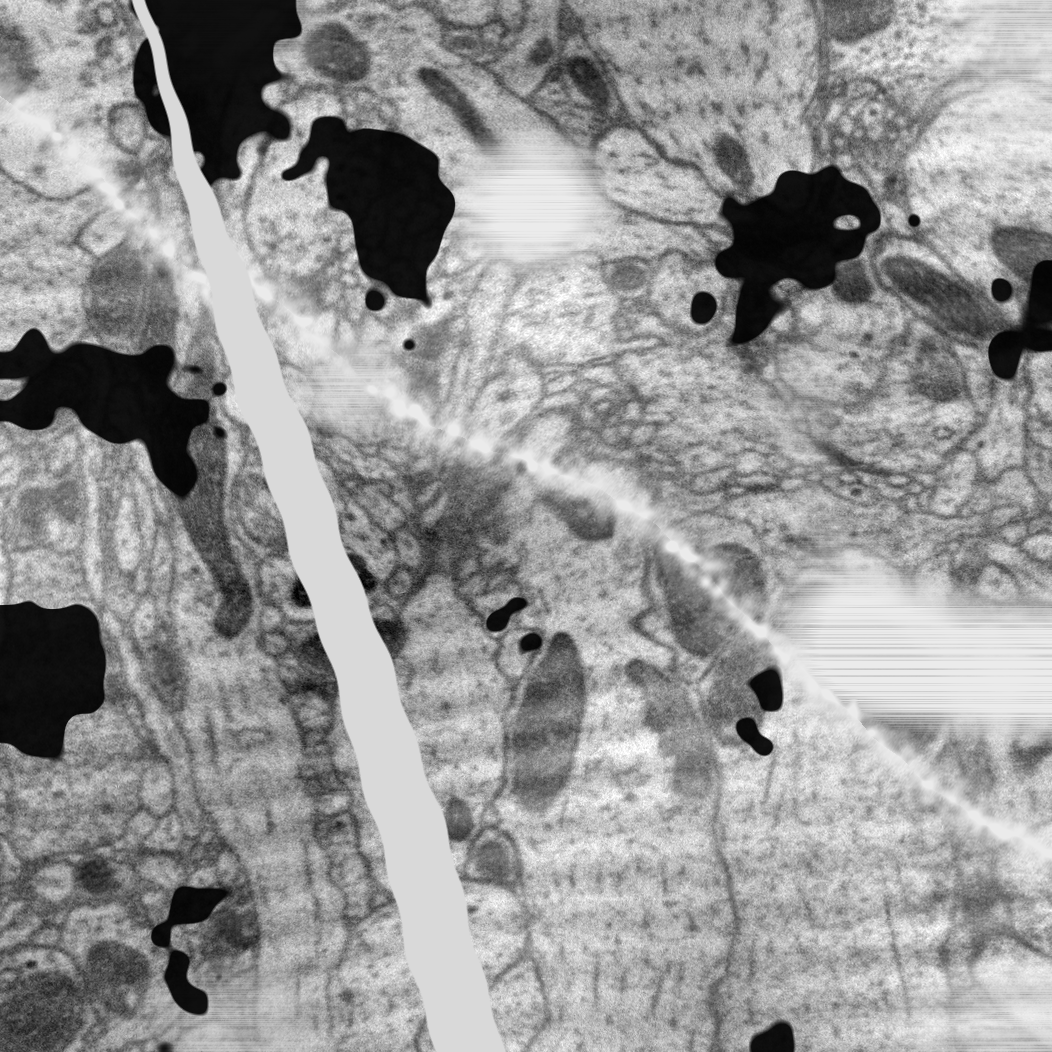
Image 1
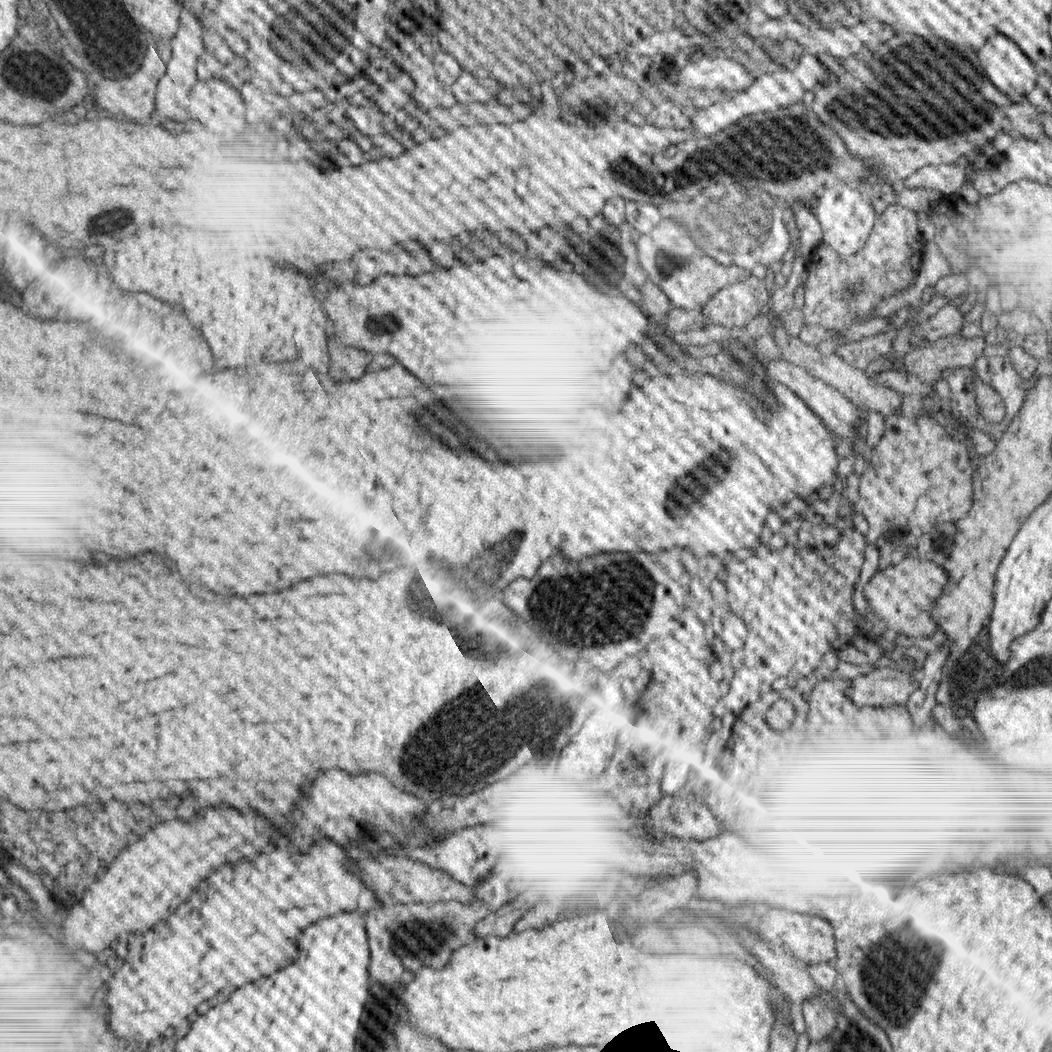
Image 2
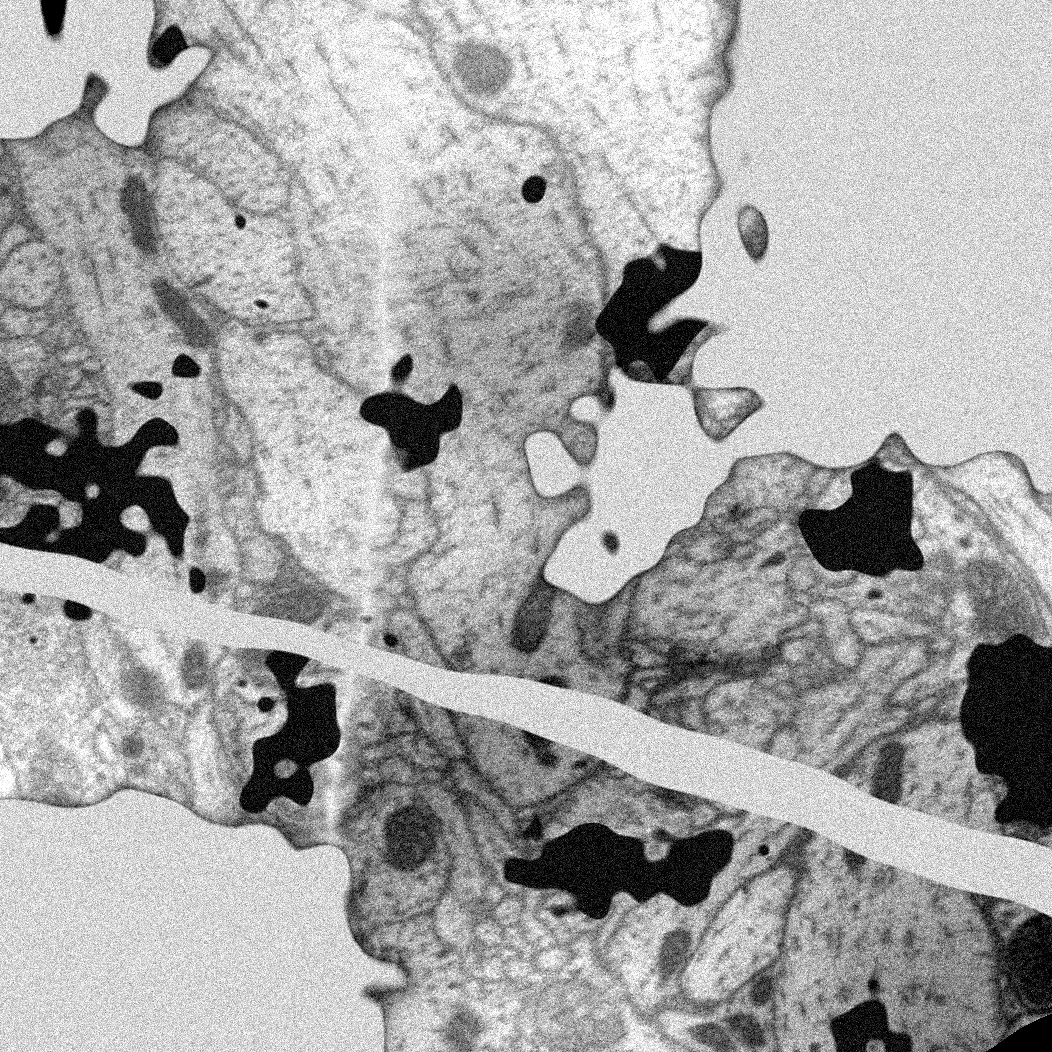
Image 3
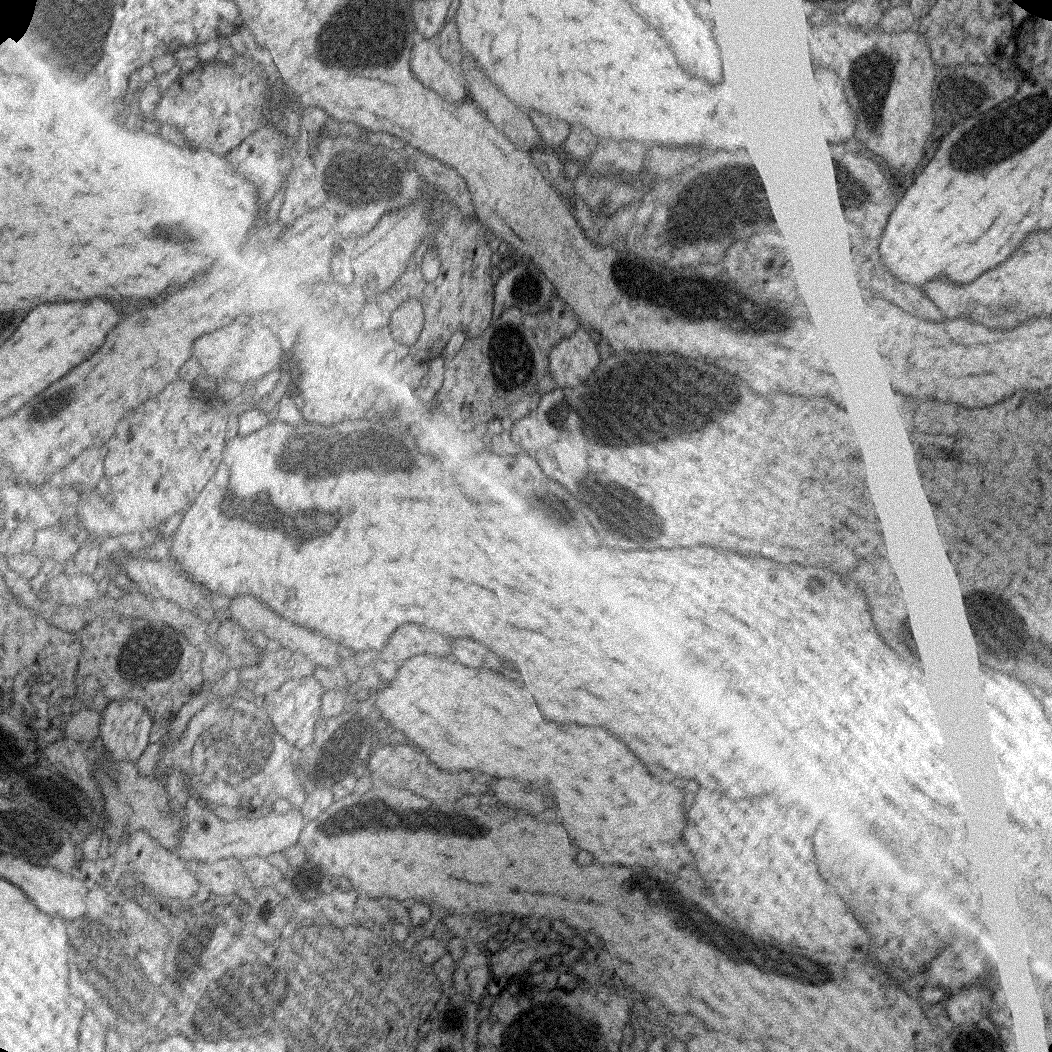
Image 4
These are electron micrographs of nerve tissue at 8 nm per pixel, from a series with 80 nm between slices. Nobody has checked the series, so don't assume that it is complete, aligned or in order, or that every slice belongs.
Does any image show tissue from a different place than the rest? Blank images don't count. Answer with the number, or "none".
none

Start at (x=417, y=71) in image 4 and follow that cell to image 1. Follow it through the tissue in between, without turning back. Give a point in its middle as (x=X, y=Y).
(x=1051, y=375)

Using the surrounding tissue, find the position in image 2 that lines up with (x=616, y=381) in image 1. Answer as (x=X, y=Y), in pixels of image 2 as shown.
(x=836, y=521)

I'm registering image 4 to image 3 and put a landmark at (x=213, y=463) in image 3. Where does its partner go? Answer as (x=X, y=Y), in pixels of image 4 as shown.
(x=496, y=818)

